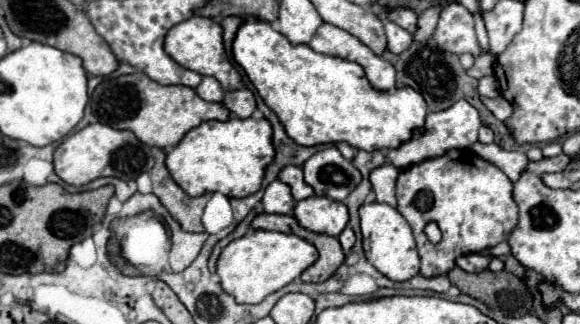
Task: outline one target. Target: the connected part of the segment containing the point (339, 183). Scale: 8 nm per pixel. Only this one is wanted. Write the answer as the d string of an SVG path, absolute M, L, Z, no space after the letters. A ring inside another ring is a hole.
M336 146L316 152L304 166L304 180L316 192L332 200L344 200L360 182L360 170L346 160Z

